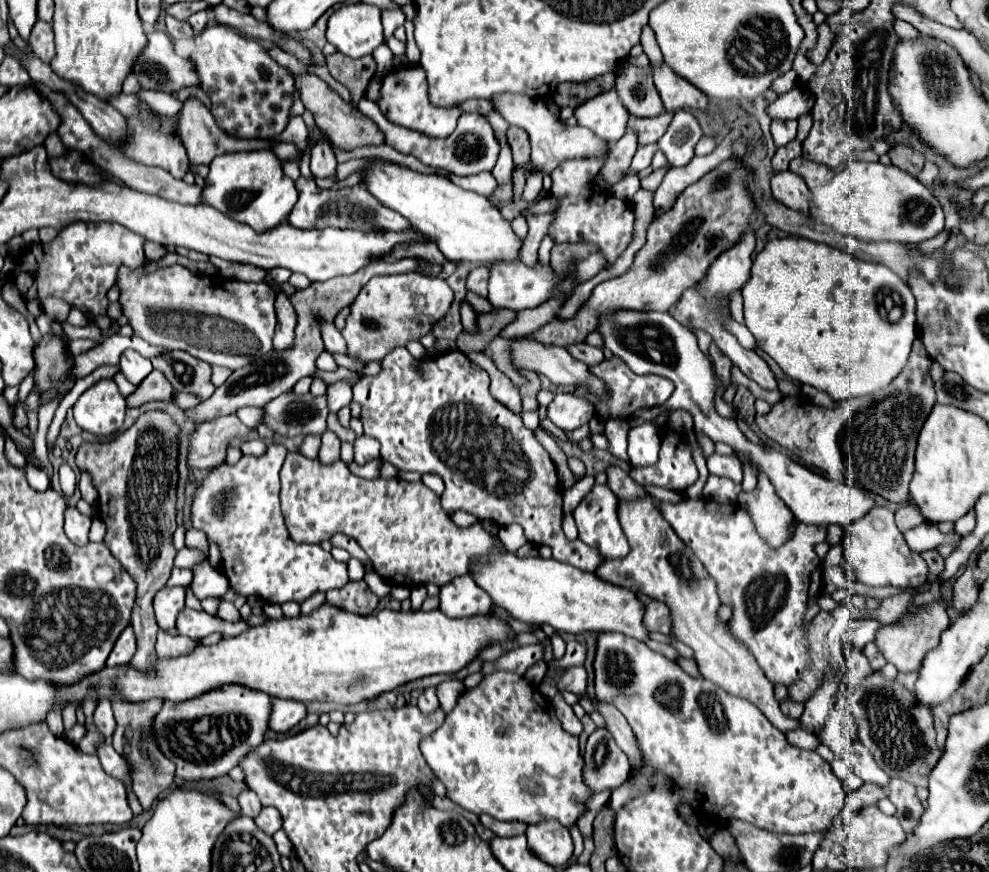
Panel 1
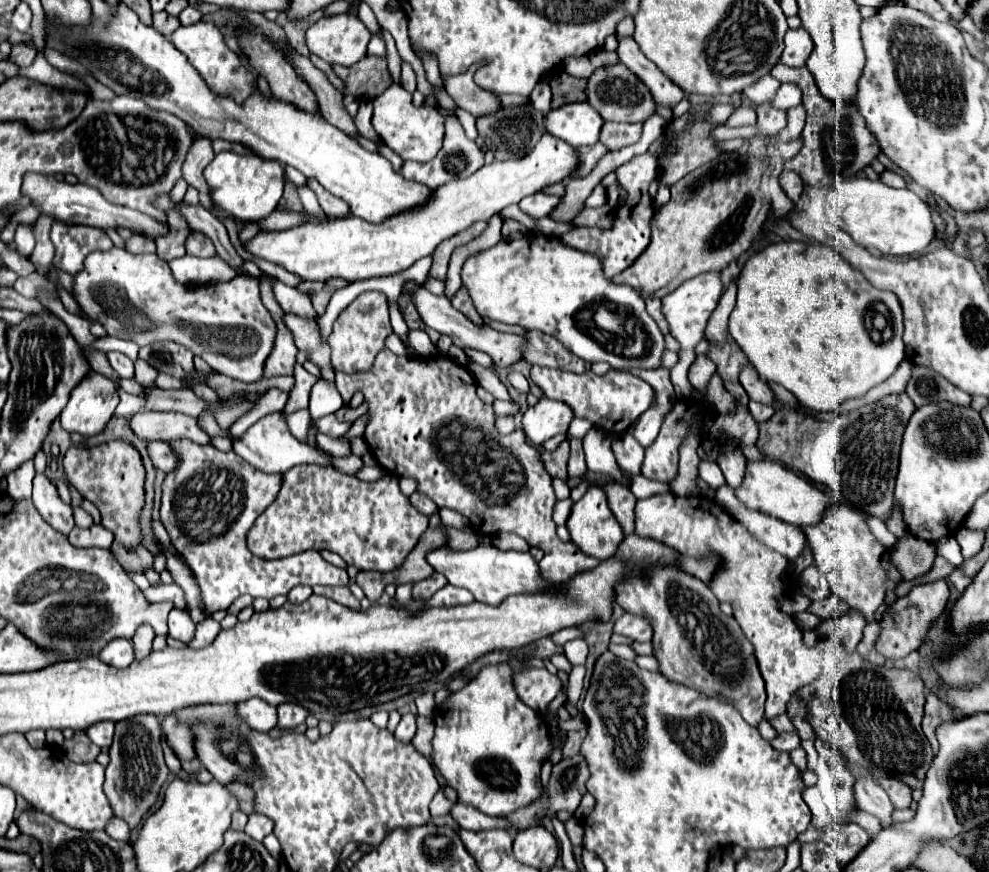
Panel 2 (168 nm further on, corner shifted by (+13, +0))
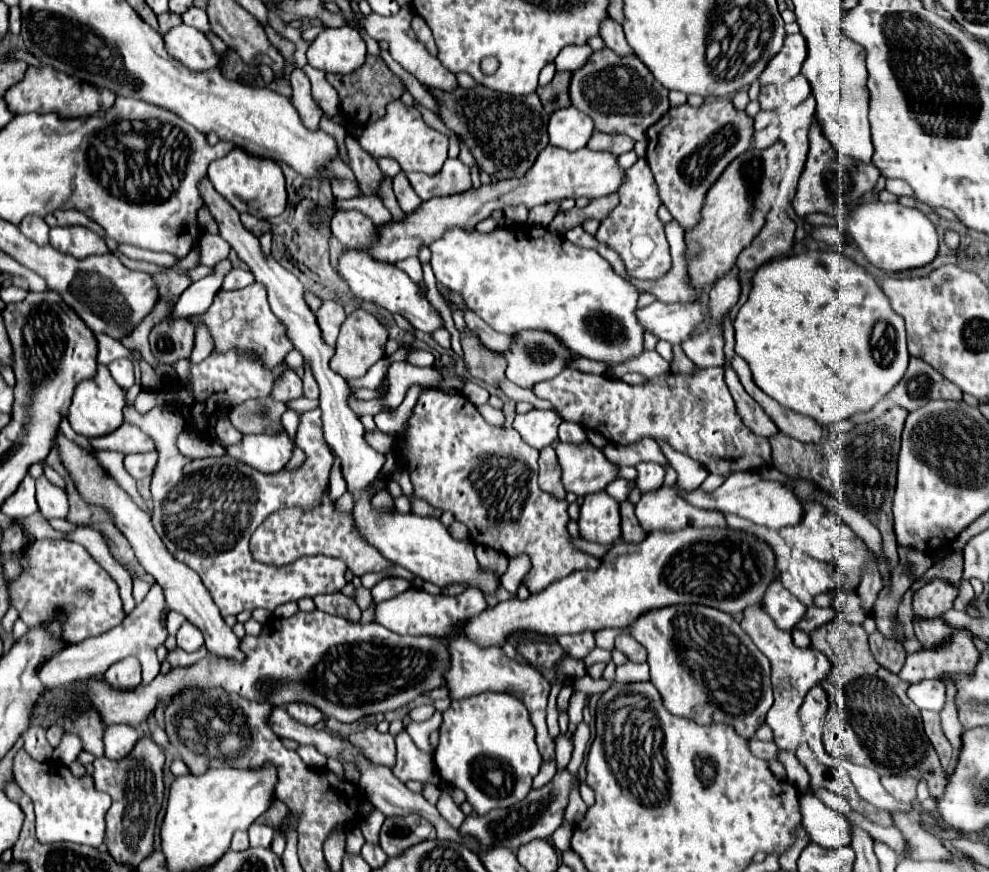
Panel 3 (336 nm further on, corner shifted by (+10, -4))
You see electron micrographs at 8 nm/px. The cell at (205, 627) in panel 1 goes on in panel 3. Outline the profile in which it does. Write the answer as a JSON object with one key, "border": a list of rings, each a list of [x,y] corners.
{"border":[[[188,621],[182,623],[182,627],[176,633],[176,639],[178,639],[178,647],[182,647],[184,651],[196,651],[204,643],[200,629]]]}

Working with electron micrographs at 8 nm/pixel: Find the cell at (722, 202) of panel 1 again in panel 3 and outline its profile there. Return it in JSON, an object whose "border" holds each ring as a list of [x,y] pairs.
{"border":[[[780,141],[764,151],[750,149],[736,157],[708,189],[706,201],[700,211],[700,221],[684,233],[688,283],[696,291],[702,291],[704,285],[712,285],[716,279],[730,273],[730,269],[736,265],[738,255],[760,233],[766,221],[766,213],[774,203],[784,167],[786,147]]]}

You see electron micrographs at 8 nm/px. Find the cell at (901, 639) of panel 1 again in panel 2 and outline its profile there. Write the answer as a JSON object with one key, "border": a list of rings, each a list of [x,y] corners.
{"border":[[[933,581],[933,583],[925,583],[925,585],[917,585],[911,589],[909,595],[899,597],[895,601],[895,605],[889,609],[889,613],[883,615],[881,619],[881,635],[877,639],[875,649],[885,655],[891,661],[903,659],[907,657],[911,651],[919,649],[927,629],[931,627],[931,623],[945,611],[945,605],[949,601],[949,585],[947,581]]]}

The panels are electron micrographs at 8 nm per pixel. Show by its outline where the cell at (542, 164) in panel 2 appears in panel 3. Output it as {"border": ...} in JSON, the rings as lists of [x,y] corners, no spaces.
{"border":[[[544,147],[528,173],[520,179],[500,179],[496,183],[472,187],[464,193],[456,193],[450,197],[432,197],[424,201],[410,213],[404,213],[404,219],[392,219],[384,225],[376,225],[374,241],[364,249],[364,253],[382,263],[398,263],[406,257],[418,257],[420,247],[434,243],[444,237],[446,231],[460,227],[464,231],[474,231],[476,225],[488,219],[494,211],[502,211],[504,207],[534,207],[548,201],[560,201],[564,197],[588,197],[598,199],[608,193],[616,193],[624,179],[622,169],[616,163],[616,157],[606,151],[592,151],[582,147],[578,151],[566,151],[560,147]]]}

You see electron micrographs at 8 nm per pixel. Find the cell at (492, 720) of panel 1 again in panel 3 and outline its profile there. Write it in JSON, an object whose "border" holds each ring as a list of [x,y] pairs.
{"border":[[[480,693],[466,699],[454,699],[452,705],[442,713],[438,749],[434,763],[440,777],[466,793],[468,803],[478,815],[486,815],[498,807],[510,807],[514,801],[522,801],[532,791],[532,779],[538,775],[542,755],[536,745],[536,731],[528,717],[526,707],[520,699],[510,693]]]}

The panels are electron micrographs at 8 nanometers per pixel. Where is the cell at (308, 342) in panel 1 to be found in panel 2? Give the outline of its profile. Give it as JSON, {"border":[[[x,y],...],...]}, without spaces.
{"border":[[[145,411],[131,417],[129,427],[143,441],[171,441],[171,439],[191,439],[199,445],[209,445],[209,435],[199,429],[197,419],[181,413],[159,413]]]}

